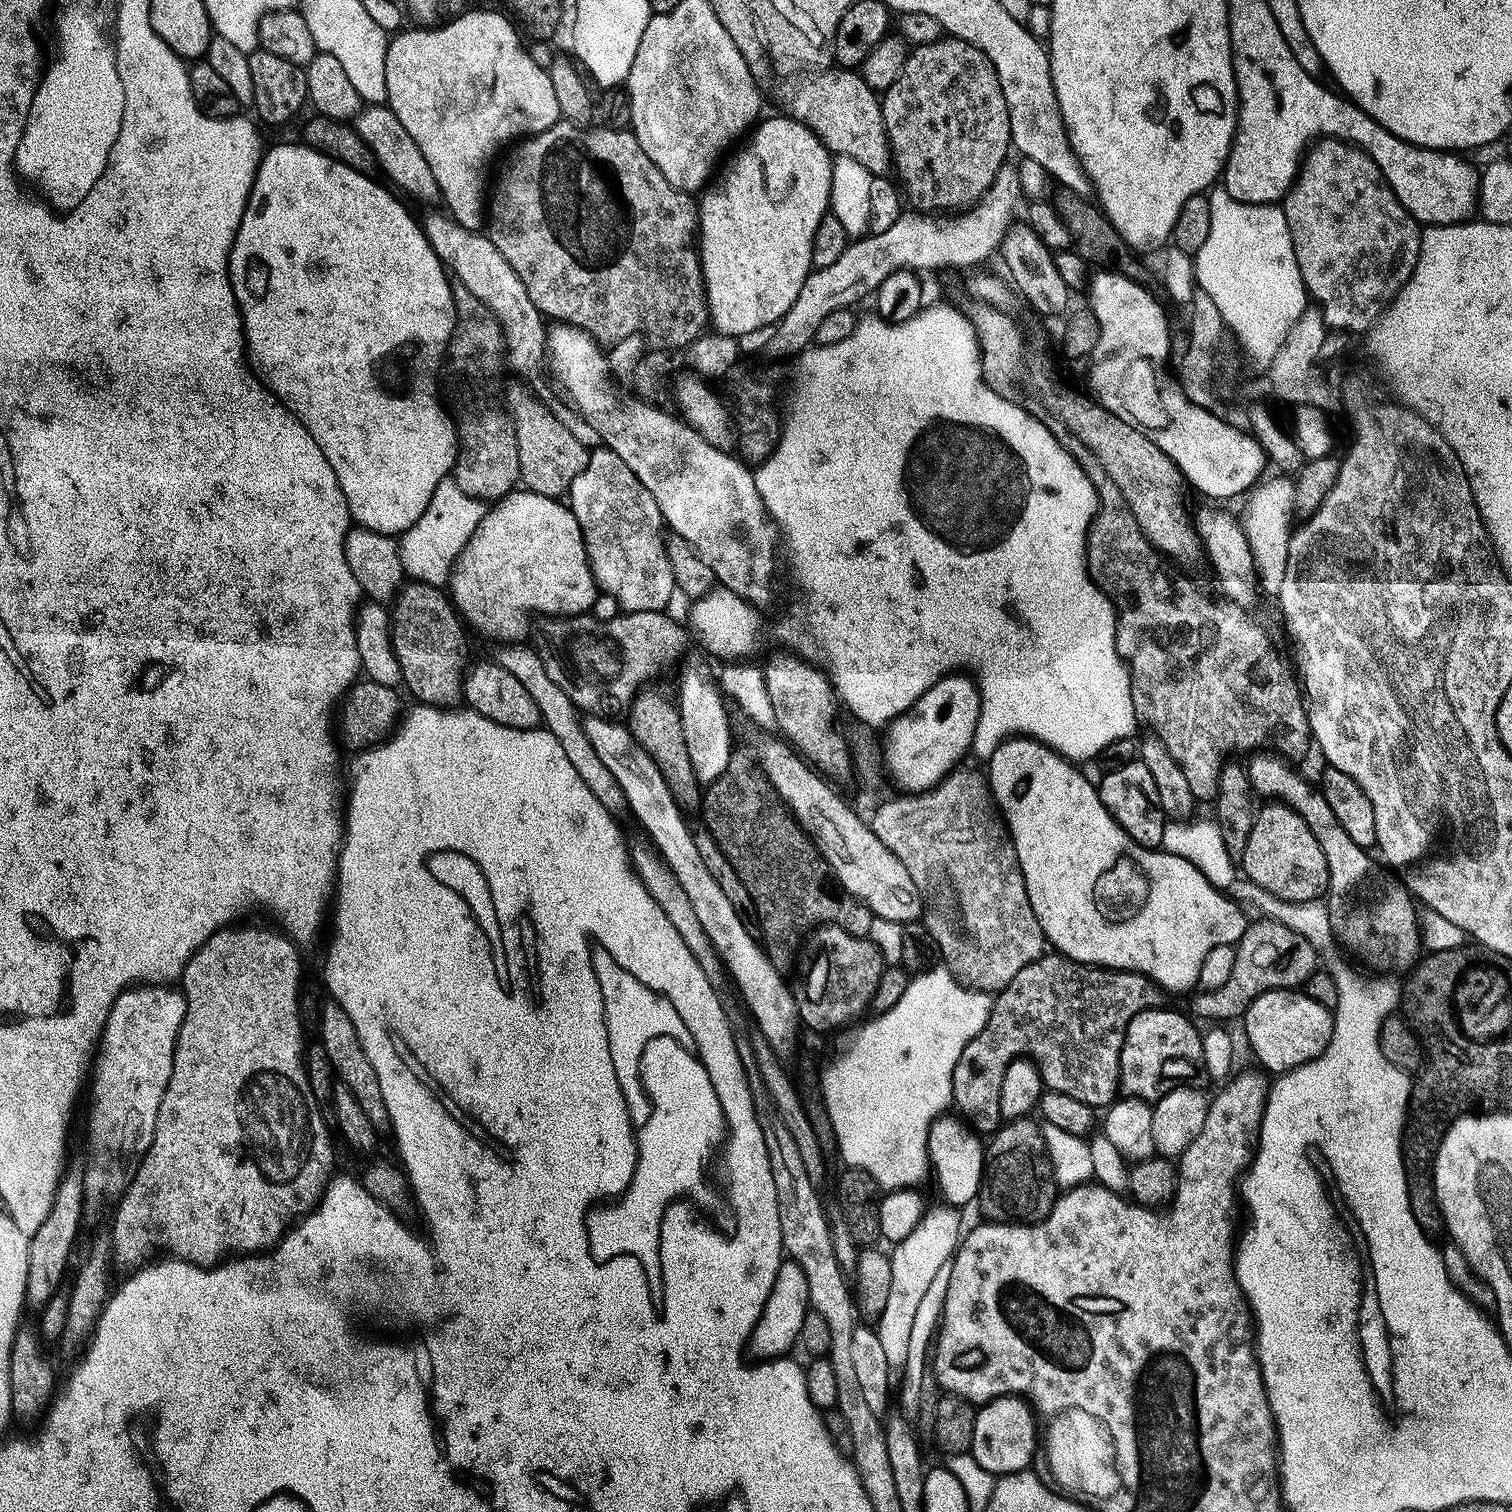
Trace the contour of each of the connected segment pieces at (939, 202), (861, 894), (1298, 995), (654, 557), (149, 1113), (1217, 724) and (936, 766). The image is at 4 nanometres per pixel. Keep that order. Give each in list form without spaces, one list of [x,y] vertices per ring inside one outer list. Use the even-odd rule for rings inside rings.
[[[941,38],[929,44],[915,45],[909,51],[908,61],[902,66],[902,74],[898,74],[898,78],[894,78],[894,86],[890,86],[883,92],[880,109],[886,126],[888,144],[892,148],[892,168],[897,176],[895,179],[902,189],[903,199],[907,203],[909,200],[912,203],[909,205],[917,212],[952,214],[957,210],[971,208],[980,199],[981,194],[991,186],[1000,167],[1009,159],[1008,152],[1010,153],[1012,135],[1010,134],[1010,114],[1006,110],[1006,94],[1002,94],[1002,82],[998,82],[998,74],[990,62],[990,58],[986,58],[986,54],[982,54],[982,50],[978,50],[965,40]]]
[[[775,739],[757,742],[754,749],[756,763],[779,794],[780,801],[824,855],[835,883],[847,895],[861,900],[872,911],[873,917],[901,925],[919,921],[924,900],[918,894],[918,886],[914,886],[914,878],[910,878],[910,870],[906,870],[906,866],[878,842],[865,817],[863,820],[821,773],[805,763],[783,739]]]
[[[1279,988],[1254,998],[1254,1002],[1244,1011],[1242,1025],[1244,1024],[1244,1036],[1248,1039],[1248,1044],[1252,1047],[1257,1062],[1261,1064],[1257,1065],[1269,1073],[1283,1074],[1291,1072],[1293,1068],[1302,1066],[1324,1053],[1332,1037],[1333,1019],[1333,1013],[1326,1006],[1314,1002],[1314,998],[1310,998],[1304,991]]]
[[[602,446],[597,452],[595,449],[589,455],[582,474],[574,478],[566,496],[570,501],[574,518],[578,518],[588,564],[592,568],[592,577],[596,579],[597,589],[601,593],[612,595],[617,600],[621,613],[665,611],[672,596],[677,595],[674,570],[670,570],[670,558],[666,558],[665,520],[653,495],[638,480],[637,475],[610,447]]]
[[[135,985],[112,1004],[101,1032],[93,1067],[94,1070],[96,1064],[88,1116],[90,1158],[86,1160],[84,1171],[84,1195],[87,1201],[121,1195],[131,1179],[131,1170],[152,1144],[158,1108],[173,1072],[173,1054],[176,1052],[177,1035],[185,1020],[186,1006],[183,991],[171,985]]]
[[[1092,462],[1092,465],[1090,463],[1087,465],[1086,471],[1092,483],[1096,486],[1096,499],[1098,501],[1098,511],[1096,517],[1092,520],[1092,526],[1088,533],[1088,547],[1086,549],[1088,572],[1092,581],[1112,601],[1116,609],[1116,649],[1120,659],[1128,665],[1128,678],[1132,685],[1132,705],[1136,711],[1137,721],[1141,725],[1149,724],[1152,727],[1149,729],[1166,746],[1166,750],[1170,750],[1170,754],[1174,756],[1174,762],[1178,762],[1178,766],[1182,766],[1182,774],[1186,774],[1186,782],[1190,782],[1190,791],[1194,800],[1196,802],[1202,802],[1202,800],[1215,801],[1219,786],[1219,774],[1223,770],[1226,761],[1233,755],[1231,752],[1251,754],[1261,746],[1267,745],[1264,743],[1269,740],[1273,744],[1269,745],[1277,753],[1287,757],[1289,761],[1297,762],[1296,760],[1302,759],[1307,754],[1308,747],[1311,749],[1314,744],[1312,731],[1308,725],[1306,697],[1297,677],[1294,675],[1293,669],[1291,672],[1288,669],[1287,662],[1280,660],[1275,646],[1272,645],[1271,638],[1247,616],[1249,613],[1244,606],[1225,598],[1215,600],[1214,597],[1207,596],[1192,580],[1172,580],[1171,574],[1168,573],[1167,566],[1169,567],[1169,565],[1166,563],[1165,557],[1161,556],[1154,545],[1146,538],[1142,526],[1138,526],[1138,518],[1134,518],[1130,506],[1126,506],[1126,498],[1122,498],[1118,486],[1114,486],[1114,482],[1105,477],[1104,465],[1099,462]]]
[[[949,674],[944,676],[914,702],[914,706],[897,716],[891,724],[887,725],[882,747],[882,763],[890,780],[897,784],[897,789],[908,794],[929,792],[935,784],[941,784],[945,776],[957,767],[956,764],[964,755],[969,755],[974,730],[980,713],[980,691],[976,682],[968,674]]]

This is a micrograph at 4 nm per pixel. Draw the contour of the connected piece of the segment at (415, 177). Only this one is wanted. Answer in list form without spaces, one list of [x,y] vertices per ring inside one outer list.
[[[388,106],[365,107],[360,115],[355,117],[354,127],[362,142],[366,142],[366,146],[370,146],[370,150],[376,156],[377,169],[381,173],[384,171],[405,197],[413,196],[424,204],[437,203],[440,200],[438,182],[434,182],[434,174],[426,162],[425,155]]]

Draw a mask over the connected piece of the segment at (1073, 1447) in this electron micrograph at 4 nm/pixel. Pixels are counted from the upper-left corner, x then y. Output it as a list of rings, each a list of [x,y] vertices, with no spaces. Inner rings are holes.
[[[1069,1409],[1059,1413],[1046,1438],[1046,1458],[1053,1478],[1070,1488],[1078,1487],[1088,1496],[1111,1499],[1122,1486],[1115,1464],[1115,1445],[1099,1419],[1087,1409]]]

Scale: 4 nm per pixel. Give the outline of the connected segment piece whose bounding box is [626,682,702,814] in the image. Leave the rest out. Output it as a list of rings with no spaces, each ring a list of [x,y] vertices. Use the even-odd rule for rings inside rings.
[[[656,682],[645,684],[636,693],[632,704],[628,707],[626,726],[630,734],[634,734],[634,742],[638,742],[638,746],[642,746],[642,750],[656,763],[680,811],[685,814],[699,813],[702,808],[702,785],[695,777],[689,751],[686,750],[686,741],[683,738],[680,721],[680,708],[673,693],[663,692]]]

